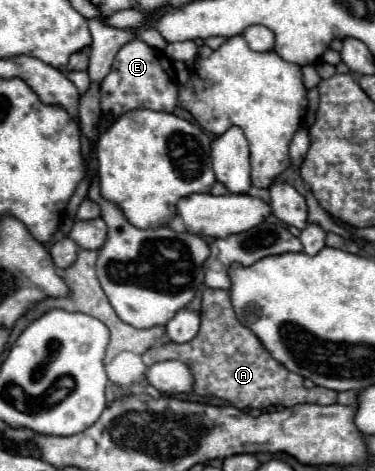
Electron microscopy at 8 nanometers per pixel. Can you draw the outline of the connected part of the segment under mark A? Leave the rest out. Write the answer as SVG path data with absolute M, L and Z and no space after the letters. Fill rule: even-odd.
M204 289L202 293L202 327L198 335L188 343L166 343L154 345L144 355L142 361L146 365L154 365L156 361L182 361L192 377L192 395L196 397L216 397L228 401L238 409L266 409L270 405L294 407L298 403L318 403L332 405L336 403L336 391L324 387L304 387L304 379L298 373L288 371L282 363L278 363L262 345L262 341L242 325L230 301L230 293L222 289Z

